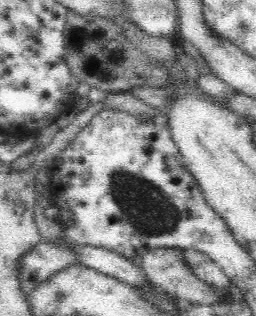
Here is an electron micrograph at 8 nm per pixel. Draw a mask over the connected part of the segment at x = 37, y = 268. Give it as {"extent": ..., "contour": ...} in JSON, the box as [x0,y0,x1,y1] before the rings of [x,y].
{"extent":[18,240,78,296],"contour":[[[42,240],[30,250],[24,250],[18,262],[18,285],[28,296],[40,282],[56,274],[56,270],[64,270],[70,264],[78,263],[76,253],[60,247],[56,243],[47,243]]]}

